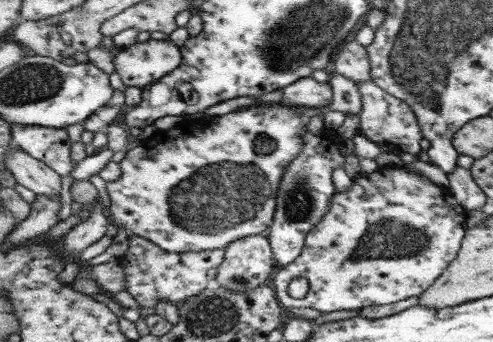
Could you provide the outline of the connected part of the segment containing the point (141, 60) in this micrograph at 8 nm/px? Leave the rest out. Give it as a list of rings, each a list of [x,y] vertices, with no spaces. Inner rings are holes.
[[[172,41],[136,42],[116,58],[117,73],[130,87],[148,88],[183,64],[183,49]]]

